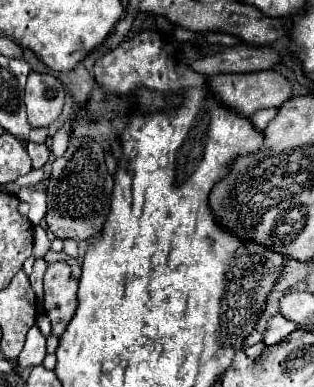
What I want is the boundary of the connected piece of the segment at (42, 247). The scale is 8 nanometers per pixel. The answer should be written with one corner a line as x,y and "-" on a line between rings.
35,226
35,242
33,242
33,256
43,258
49,252
51,240
47,238
47,232
41,226

